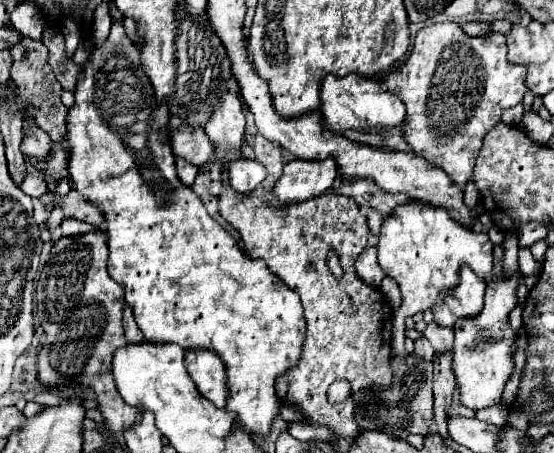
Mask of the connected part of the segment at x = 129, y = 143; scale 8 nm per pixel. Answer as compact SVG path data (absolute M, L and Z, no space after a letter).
M113 21L109 37L95 47L91 57L81 65L81 77L77 79L75 87L75 103L69 109L67 115L67 139L65 139L67 151L69 151L69 177L73 181L73 187L77 193L91 199L91 203L97 203L101 211L105 213L105 225L107 225L107 237L109 237L109 275L125 285L125 301L133 309L133 317L139 325L139 329L145 335L145 341L151 343L177 343L183 349L211 349L219 353L219 357L225 361L227 375L229 375L229 389L231 397L227 401L229 411L235 411L239 415L239 425L249 431L251 435L269 435L271 423L275 415L279 415L281 403L275 393L275 379L281 375L281 371L287 371L287 367L297 363L301 343L305 339L305 319L303 319L303 307L299 303L299 297L289 291L289 287L283 287L273 273L267 271L265 261L253 261L247 255L243 255L237 247L237 241L207 213L201 199L195 195L191 187L185 187L175 171L175 153L169 143L169 107L165 103L157 103L153 85L147 77L147 73L141 67L141 57L135 41L125 33L123 21Z

